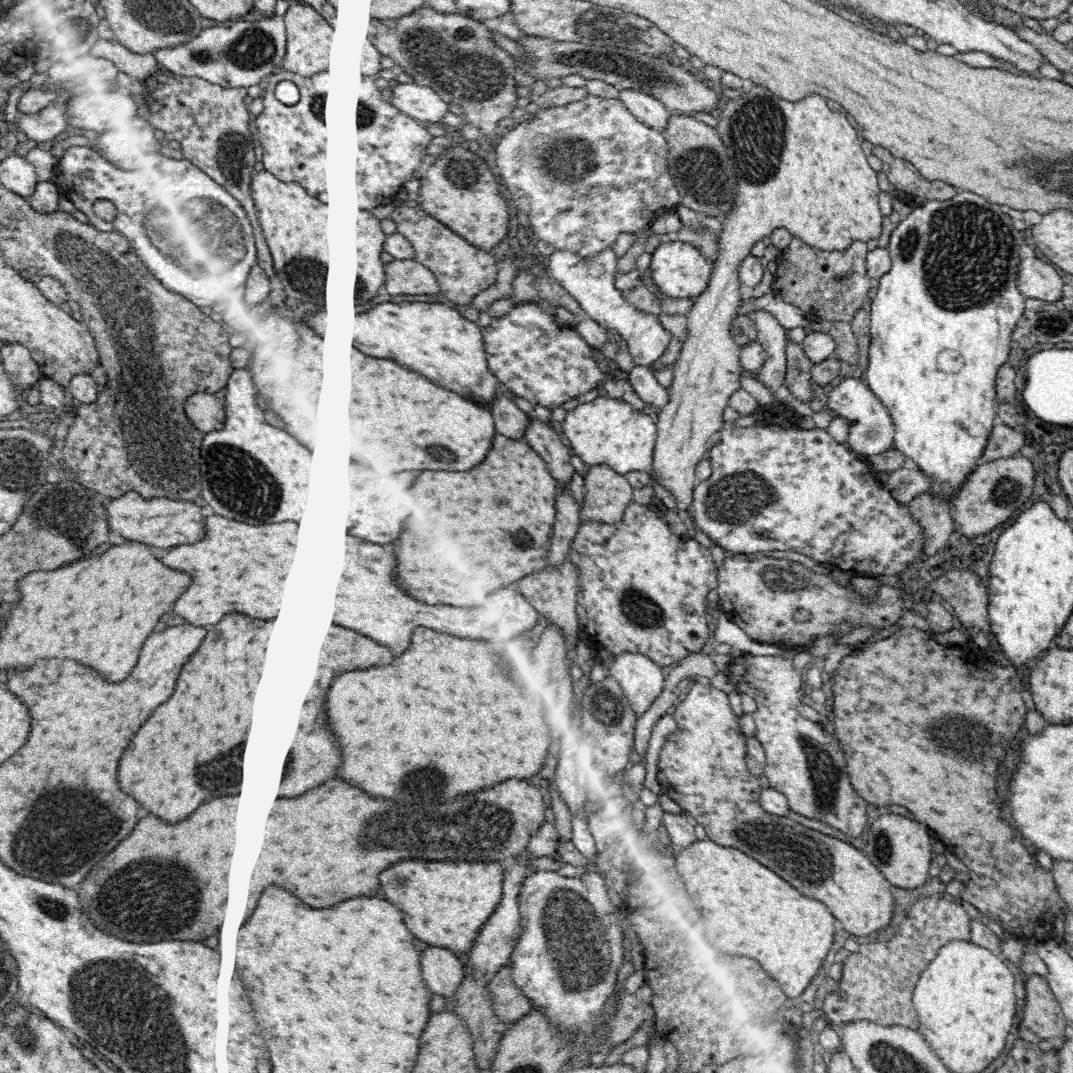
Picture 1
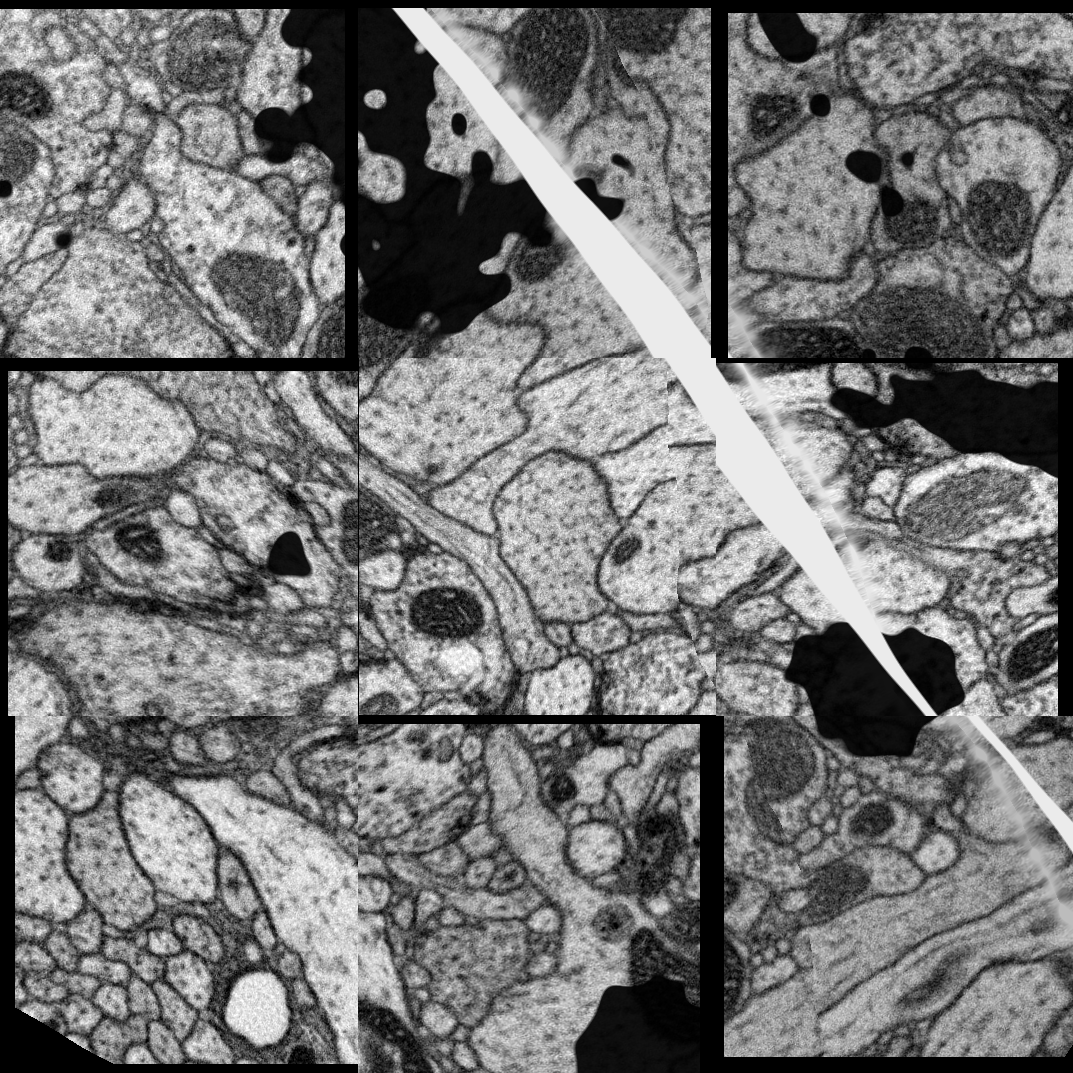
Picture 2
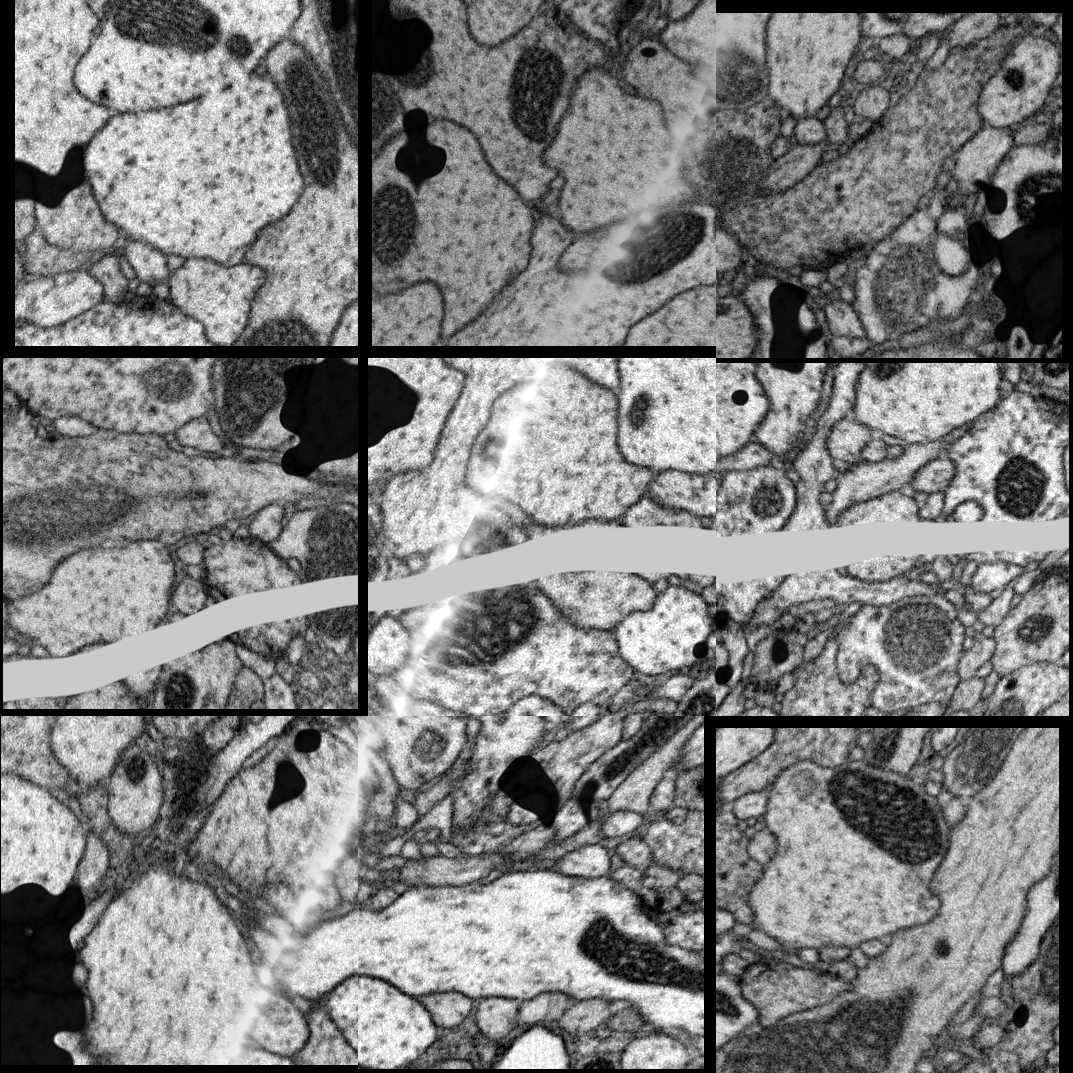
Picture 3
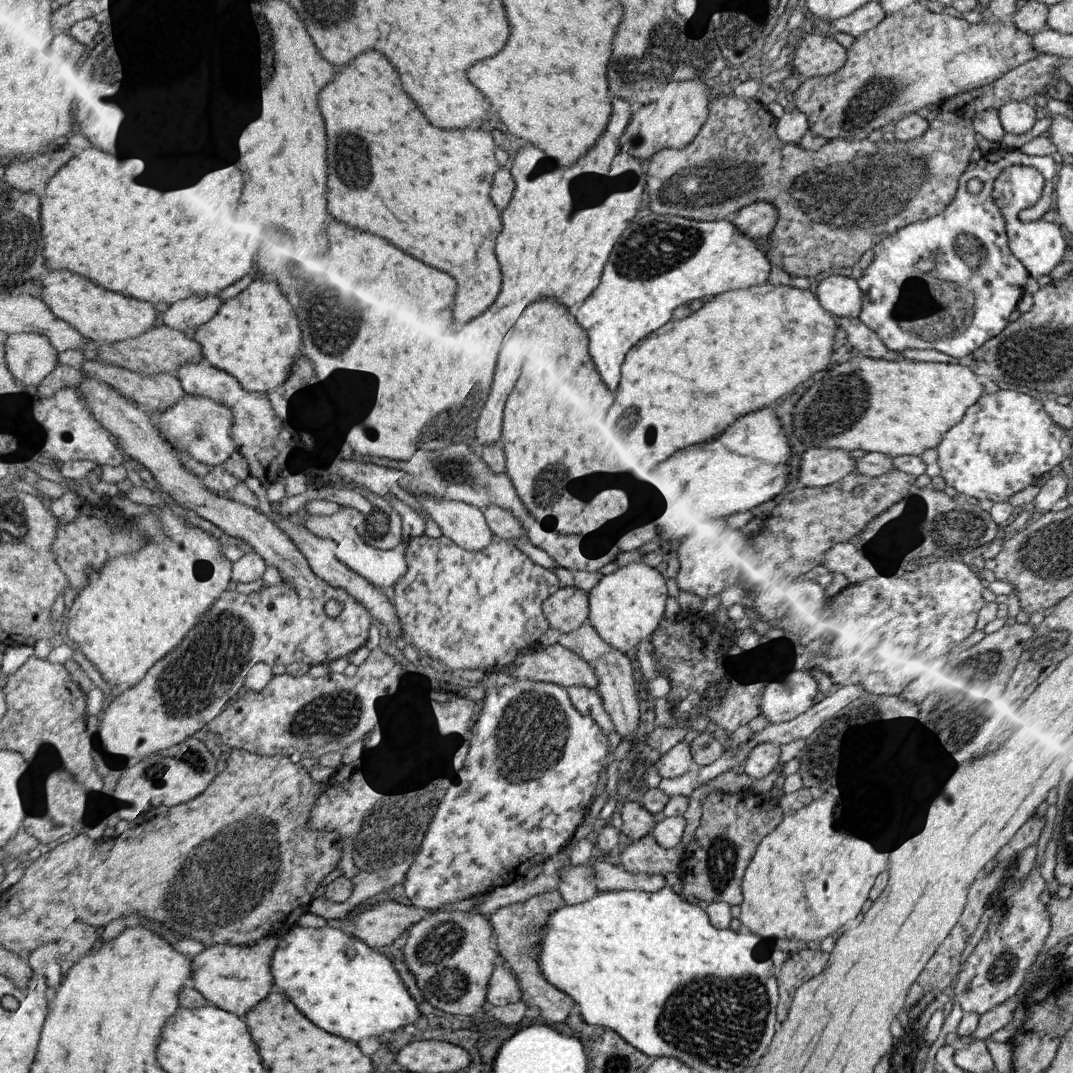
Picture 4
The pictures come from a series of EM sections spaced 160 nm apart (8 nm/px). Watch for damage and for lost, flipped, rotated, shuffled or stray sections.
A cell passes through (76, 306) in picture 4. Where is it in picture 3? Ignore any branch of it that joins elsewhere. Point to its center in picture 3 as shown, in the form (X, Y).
(47, 125)

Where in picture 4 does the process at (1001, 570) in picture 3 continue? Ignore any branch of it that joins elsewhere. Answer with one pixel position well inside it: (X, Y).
(1058, 487)

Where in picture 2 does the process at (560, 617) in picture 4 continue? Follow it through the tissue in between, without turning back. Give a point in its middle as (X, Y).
(524, 635)

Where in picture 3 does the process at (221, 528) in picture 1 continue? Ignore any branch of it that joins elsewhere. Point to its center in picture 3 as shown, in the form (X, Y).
(517, 336)

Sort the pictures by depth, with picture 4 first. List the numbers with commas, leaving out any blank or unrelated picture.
4, 1, 2, 3

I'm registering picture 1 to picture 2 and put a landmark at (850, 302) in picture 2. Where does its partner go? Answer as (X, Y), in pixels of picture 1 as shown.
(179, 497)

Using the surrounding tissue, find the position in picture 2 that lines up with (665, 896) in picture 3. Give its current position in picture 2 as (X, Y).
(408, 985)

